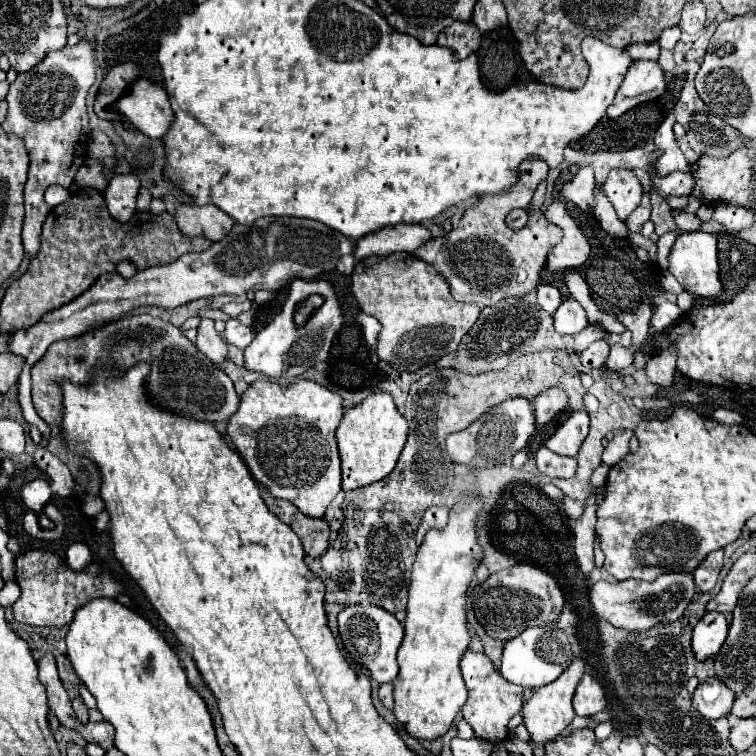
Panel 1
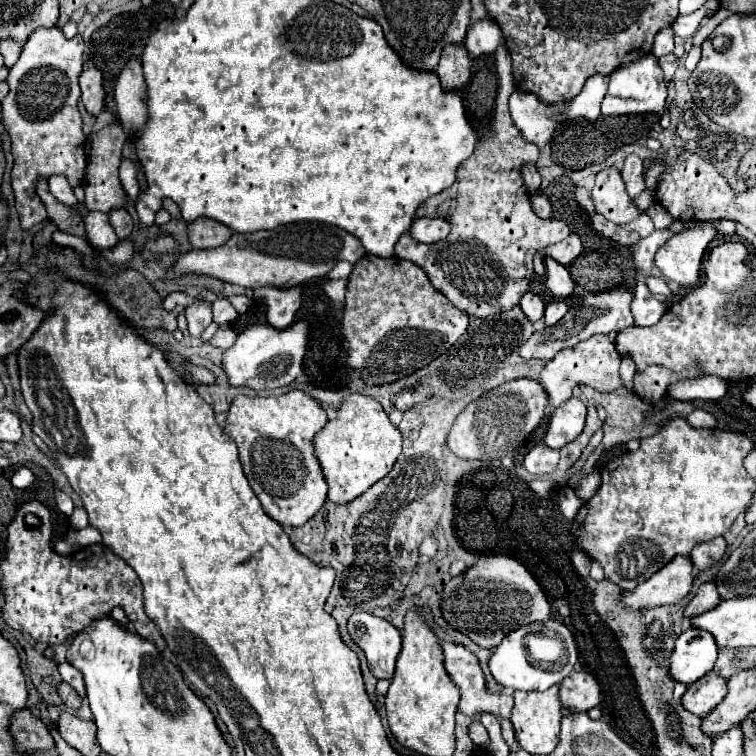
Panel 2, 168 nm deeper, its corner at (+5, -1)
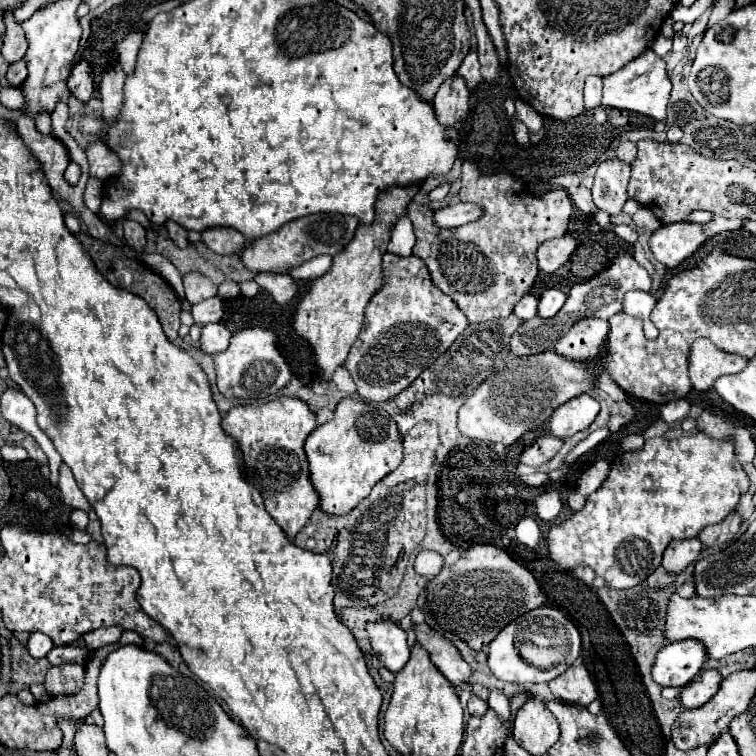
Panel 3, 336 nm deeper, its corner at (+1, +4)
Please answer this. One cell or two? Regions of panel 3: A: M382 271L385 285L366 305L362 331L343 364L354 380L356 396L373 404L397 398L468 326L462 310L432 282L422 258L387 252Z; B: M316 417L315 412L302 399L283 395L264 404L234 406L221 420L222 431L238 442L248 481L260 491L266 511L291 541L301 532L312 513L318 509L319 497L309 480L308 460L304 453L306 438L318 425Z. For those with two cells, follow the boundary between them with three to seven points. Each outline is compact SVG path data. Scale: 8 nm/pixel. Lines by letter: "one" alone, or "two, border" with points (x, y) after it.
A: one
B: one

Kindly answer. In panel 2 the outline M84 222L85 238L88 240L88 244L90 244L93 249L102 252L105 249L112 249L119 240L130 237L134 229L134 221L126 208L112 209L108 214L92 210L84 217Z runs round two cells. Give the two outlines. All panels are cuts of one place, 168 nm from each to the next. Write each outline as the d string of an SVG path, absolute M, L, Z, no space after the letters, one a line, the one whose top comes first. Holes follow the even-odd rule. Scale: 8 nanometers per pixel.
M126 208L112 209L108 213L109 224L114 228L118 240L130 237L134 221Z
M96 210L84 217L85 238L93 249L112 249L119 241L114 228L109 224L108 214Z

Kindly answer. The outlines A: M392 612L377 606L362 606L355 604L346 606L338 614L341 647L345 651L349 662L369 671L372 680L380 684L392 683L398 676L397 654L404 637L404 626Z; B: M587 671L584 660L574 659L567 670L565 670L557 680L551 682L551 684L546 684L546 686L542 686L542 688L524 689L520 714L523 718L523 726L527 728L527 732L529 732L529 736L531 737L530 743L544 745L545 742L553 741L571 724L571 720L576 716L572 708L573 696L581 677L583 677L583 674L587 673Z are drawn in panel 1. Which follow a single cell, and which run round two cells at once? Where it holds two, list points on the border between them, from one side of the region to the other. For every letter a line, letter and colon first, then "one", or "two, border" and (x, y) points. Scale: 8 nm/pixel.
A: one
B: one

